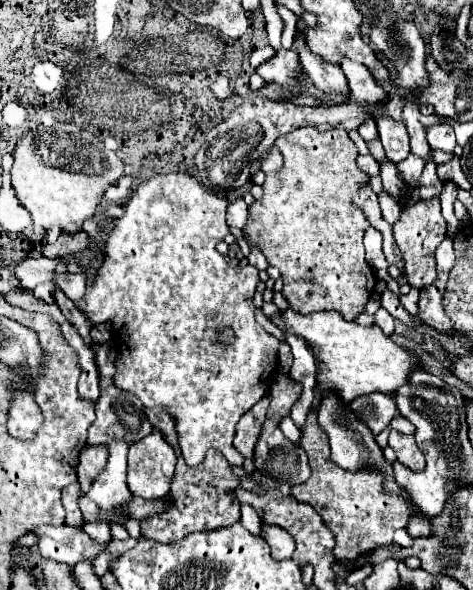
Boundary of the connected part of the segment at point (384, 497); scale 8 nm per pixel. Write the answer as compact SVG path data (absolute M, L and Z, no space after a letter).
M314 402L314 410L308 414L300 442L308 454L312 476L304 484L292 486L292 496L314 506L326 528L332 530L336 536L334 556L338 560L356 560L378 546L388 546L394 530L408 526L408 508L400 494L386 494L382 490L382 474L370 470L348 472L332 462L326 432L316 422L316 406L318 402Z

